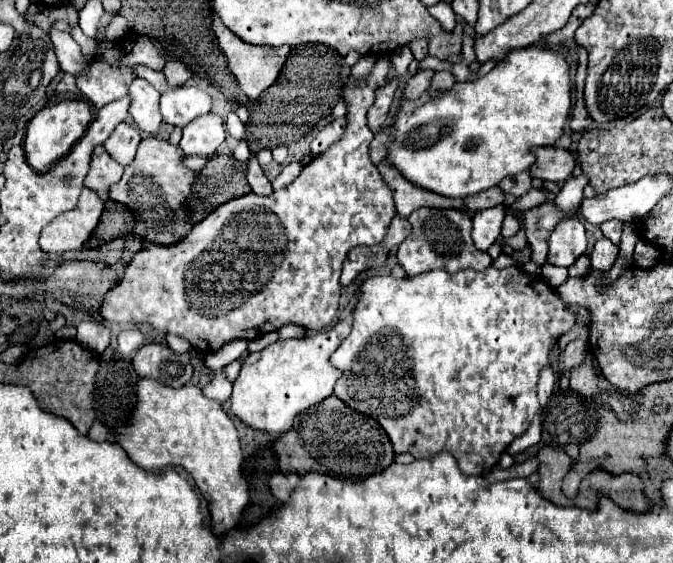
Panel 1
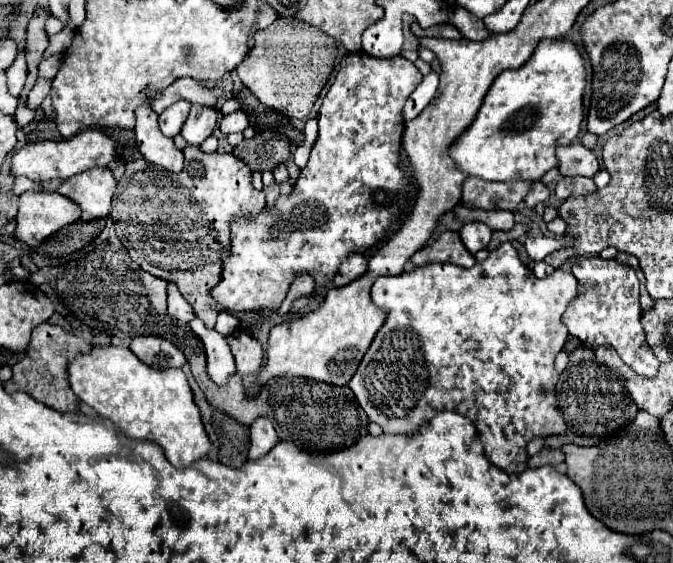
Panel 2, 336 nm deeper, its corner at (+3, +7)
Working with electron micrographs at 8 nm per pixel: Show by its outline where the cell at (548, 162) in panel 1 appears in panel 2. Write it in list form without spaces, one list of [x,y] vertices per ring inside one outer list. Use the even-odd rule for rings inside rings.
[[[580,142],[568,146],[558,146],[556,150],[558,170],[562,176],[588,176],[592,178],[600,170],[600,162],[592,150],[584,148]]]

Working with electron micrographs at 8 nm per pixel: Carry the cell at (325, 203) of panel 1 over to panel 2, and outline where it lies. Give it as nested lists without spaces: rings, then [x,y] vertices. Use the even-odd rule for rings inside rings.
[[[354,52],[340,60],[340,70],[318,112],[318,140],[310,152],[306,168],[302,168],[296,184],[292,186],[292,192],[276,198],[272,206],[264,206],[256,216],[240,214],[230,224],[230,252],[222,266],[222,280],[210,290],[214,300],[222,304],[226,312],[242,314],[260,308],[278,310],[298,274],[312,276],[316,282],[314,290],[320,292],[334,280],[338,266],[348,258],[348,254],[362,254],[366,248],[384,240],[386,232],[394,228],[396,218],[402,216],[414,197],[414,186],[408,174],[400,168],[404,134],[402,106],[416,90],[420,80],[422,74],[414,62],[404,56],[376,58],[366,52]],[[376,192],[398,194],[400,202],[384,206],[376,200]]]

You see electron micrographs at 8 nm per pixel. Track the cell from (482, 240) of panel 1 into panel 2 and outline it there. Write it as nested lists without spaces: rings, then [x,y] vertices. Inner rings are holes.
[[[470,222],[470,224],[464,224],[464,226],[462,226],[460,236],[462,236],[464,246],[466,246],[472,254],[476,254],[478,250],[482,250],[482,248],[488,246],[490,236],[492,236],[492,230],[490,230],[484,222]]]

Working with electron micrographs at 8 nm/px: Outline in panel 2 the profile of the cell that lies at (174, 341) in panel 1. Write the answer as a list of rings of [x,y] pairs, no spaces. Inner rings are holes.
[[[168,282],[168,314],[178,322],[190,322],[194,318],[192,306],[182,298],[174,282]]]

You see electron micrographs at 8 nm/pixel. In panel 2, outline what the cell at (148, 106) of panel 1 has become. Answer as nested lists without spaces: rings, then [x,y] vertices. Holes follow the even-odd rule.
[[[138,106],[136,110],[136,144],[140,154],[170,172],[180,172],[184,166],[182,152],[174,146],[172,138],[166,138],[158,126],[158,114],[150,106]]]

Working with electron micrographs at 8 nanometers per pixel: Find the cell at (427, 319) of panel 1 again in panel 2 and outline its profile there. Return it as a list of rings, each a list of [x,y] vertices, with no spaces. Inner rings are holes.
[[[504,242],[494,252],[490,252],[490,256],[484,262],[476,262],[476,266],[472,266],[472,268],[460,268],[460,266],[454,266],[454,264],[428,264],[428,266],[416,268],[412,272],[402,272],[398,276],[380,276],[372,286],[372,302],[386,310],[386,322],[382,324],[382,330],[378,330],[378,334],[374,336],[374,342],[370,344],[370,350],[366,352],[366,356],[362,358],[358,370],[356,370],[356,374],[348,382],[348,386],[354,392],[358,404],[366,410],[366,414],[372,422],[382,426],[382,430],[386,434],[416,434],[438,412],[444,412],[444,410],[458,412],[458,414],[462,414],[462,416],[466,416],[474,422],[474,426],[478,430],[478,436],[484,444],[486,458],[492,464],[496,464],[504,472],[522,472],[522,470],[526,470],[526,460],[528,460],[526,444],[536,436],[564,434],[566,428],[568,428],[564,418],[560,416],[560,412],[556,408],[554,386],[558,382],[558,372],[554,370],[554,358],[562,352],[562,348],[568,340],[568,330],[562,324],[562,314],[568,308],[568,304],[574,300],[574,296],[578,294],[578,290],[576,290],[578,280],[574,278],[571,271],[574,262],[575,258],[566,260],[559,268],[554,270],[552,276],[540,280],[540,278],[534,276],[534,272],[528,266],[524,266],[520,262],[518,252],[514,250],[514,246],[510,242]]]

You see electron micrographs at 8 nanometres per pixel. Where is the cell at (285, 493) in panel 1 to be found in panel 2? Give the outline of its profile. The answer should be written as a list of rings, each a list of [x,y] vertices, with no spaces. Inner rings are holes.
[[[258,418],[252,426],[250,426],[250,452],[248,458],[250,460],[258,460],[262,456],[266,456],[278,442],[276,430],[272,426],[270,420],[266,418]]]

